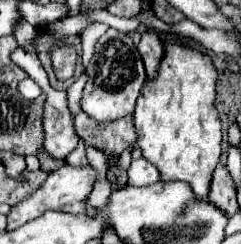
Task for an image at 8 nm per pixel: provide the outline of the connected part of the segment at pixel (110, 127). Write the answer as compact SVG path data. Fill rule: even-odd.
M79 114L75 118L75 128L85 144L101 148L105 154L119 156L135 142L135 126L131 114L113 122L97 122L87 114Z

